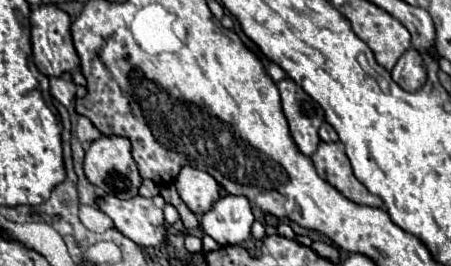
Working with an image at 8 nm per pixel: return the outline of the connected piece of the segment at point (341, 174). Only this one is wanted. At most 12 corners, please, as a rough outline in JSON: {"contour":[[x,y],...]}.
{"contour":[[320,142],[316,172],[352,202],[384,206],[352,174],[342,142]]}

